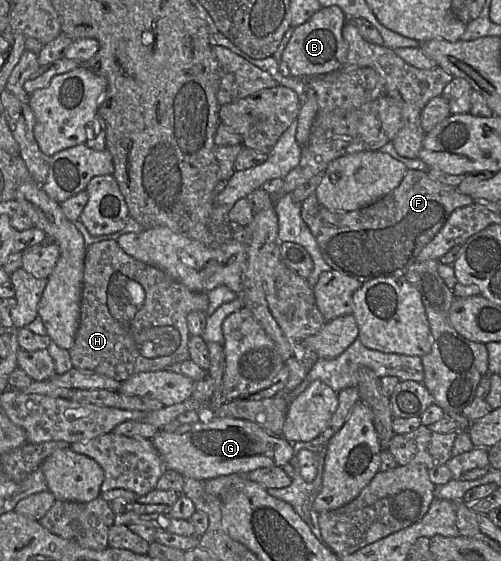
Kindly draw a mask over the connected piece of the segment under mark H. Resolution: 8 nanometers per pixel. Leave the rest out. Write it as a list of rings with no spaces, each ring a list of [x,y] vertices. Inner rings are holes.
[[[116,240],[93,243],[86,249],[79,328],[69,349],[73,367],[92,370],[123,382],[136,373],[164,370],[188,360],[190,334],[187,315],[191,311],[206,312],[208,306],[207,293],[192,291],[162,269],[131,257]]]

